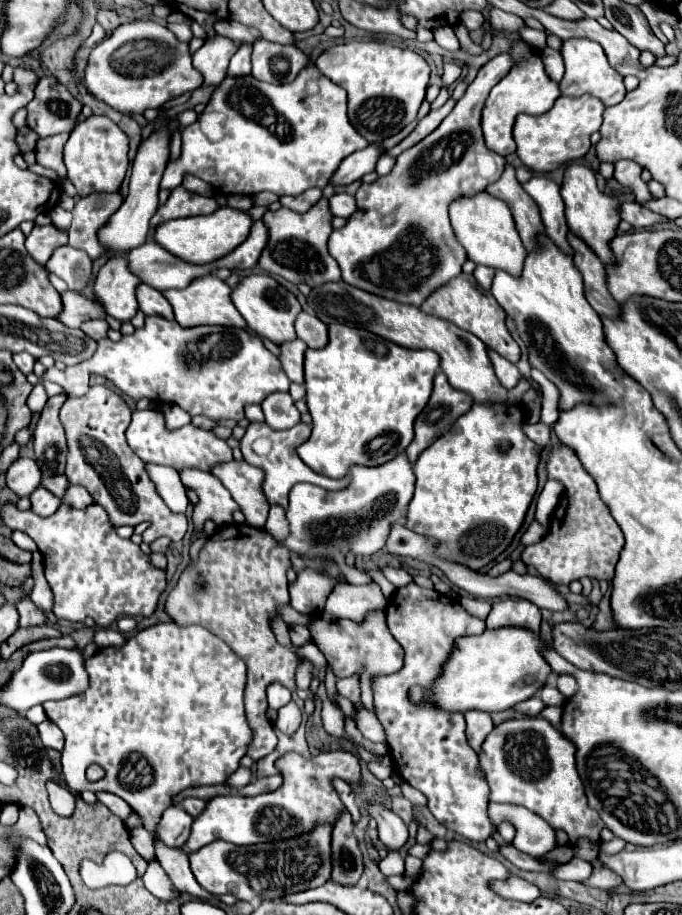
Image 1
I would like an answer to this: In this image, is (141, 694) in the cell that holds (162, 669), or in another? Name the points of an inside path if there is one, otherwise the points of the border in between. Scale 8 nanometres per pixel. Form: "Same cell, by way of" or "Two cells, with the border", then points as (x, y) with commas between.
Same cell, by way of (142, 695)

